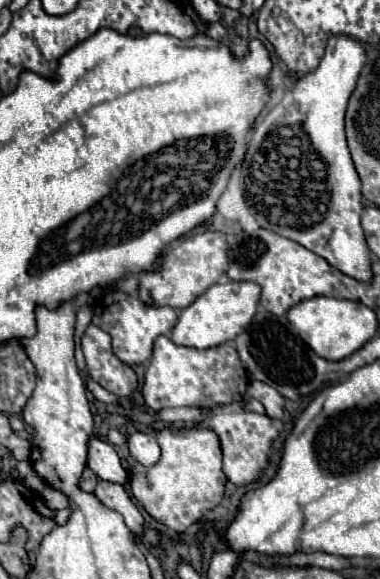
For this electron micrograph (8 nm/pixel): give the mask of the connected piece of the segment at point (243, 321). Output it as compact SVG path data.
M225 281L209 287L195 303L181 311L179 321L171 331L173 343L195 349L207 349L233 341L251 323L259 305L259 295L261 287L251 281Z

